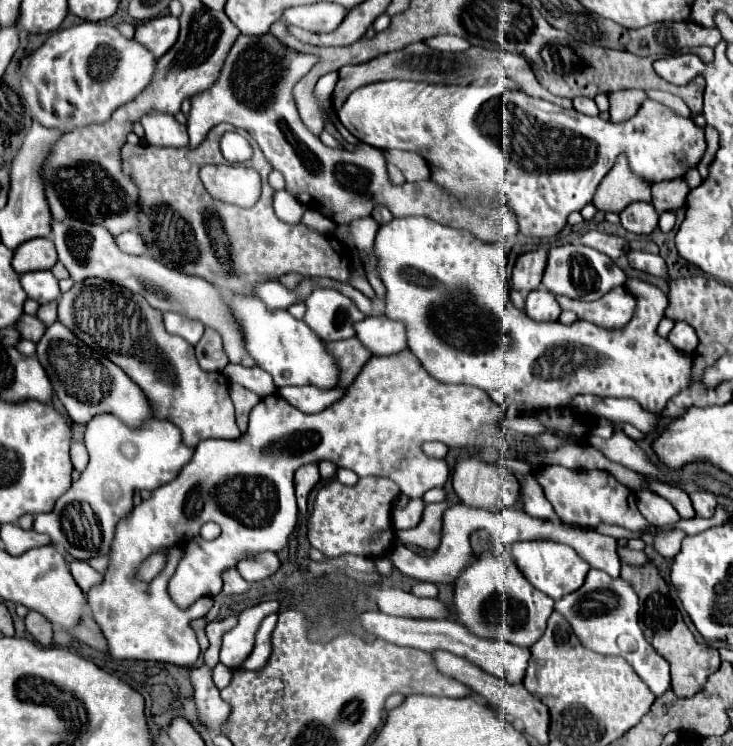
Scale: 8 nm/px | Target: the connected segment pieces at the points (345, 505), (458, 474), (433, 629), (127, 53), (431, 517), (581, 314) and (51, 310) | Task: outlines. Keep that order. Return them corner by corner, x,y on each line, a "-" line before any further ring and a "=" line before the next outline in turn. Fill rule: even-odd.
363,477
359,479
357,485
353,487
345,487
339,481
331,481
325,487
321,487
321,491
317,493
315,505
313,505
313,513
309,517
309,543
319,549
325,557
341,557
347,553
353,555
365,555
365,557
377,557
375,559
375,569
379,575
389,575
393,565
387,557
381,557
383,553
387,553
393,545
393,527
391,527
391,503
393,499
399,495
399,485
391,479
379,479
379,477
=
473,457
461,459
453,473
453,491
459,503
473,507
473,509
485,509
485,511
503,511
513,509
519,501
519,485
513,477
507,477
499,465
483,463
=
367,611
361,615
361,627
365,633
385,639
395,645
405,645
405,647
415,647
421,651
433,651
433,649
443,649
449,651
461,659
467,659
475,667
483,669
485,673
497,675
505,679
507,683
521,683
521,677
525,673
525,665
529,659
529,649
527,647
517,647
509,645
509,641
485,641
479,637
473,637
465,627
461,627
457,621
451,619
407,619
407,617
393,617
385,615
381,611
=
85,21
51,33
47,41
27,57
21,97
33,121
49,129
59,129
61,133
71,133
107,121
119,105
137,97
149,83
155,61
145,47
133,39
125,39
113,25
-
27,79
33,79
31,91
25,89
=
449,501
425,505
423,519
417,527
410,530
398,530
397,540
400,544
416,545
424,550
435,551
441,541
443,529
443,513
451,507
=
615,287
605,297
593,303
573,301
561,295
557,295
555,299
563,311
573,311
579,319
595,323
603,329
623,329
633,319
637,307
637,301
631,291
627,291
627,287
=
47,303
47,305
41,305
39,311
37,311
37,317
49,327
57,321
57,303

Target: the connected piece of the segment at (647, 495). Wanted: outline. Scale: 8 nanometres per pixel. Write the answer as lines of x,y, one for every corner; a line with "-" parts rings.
639,491
637,505
639,505
641,515
647,521
653,521
653,525
673,525
679,521
679,515
673,509
673,505
651,491

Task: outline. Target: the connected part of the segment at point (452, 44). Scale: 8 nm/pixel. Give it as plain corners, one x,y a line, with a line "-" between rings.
437,35
433,39
427,39
425,43
435,51
449,51
449,53
461,53
471,47
469,41
465,41
463,37
455,37
455,35

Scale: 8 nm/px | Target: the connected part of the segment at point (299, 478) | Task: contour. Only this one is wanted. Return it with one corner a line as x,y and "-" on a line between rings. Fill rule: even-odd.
303,465
295,473
295,495
297,495
297,505
299,505
299,515
307,513
307,497
309,491
317,485
319,481
319,471
317,465

